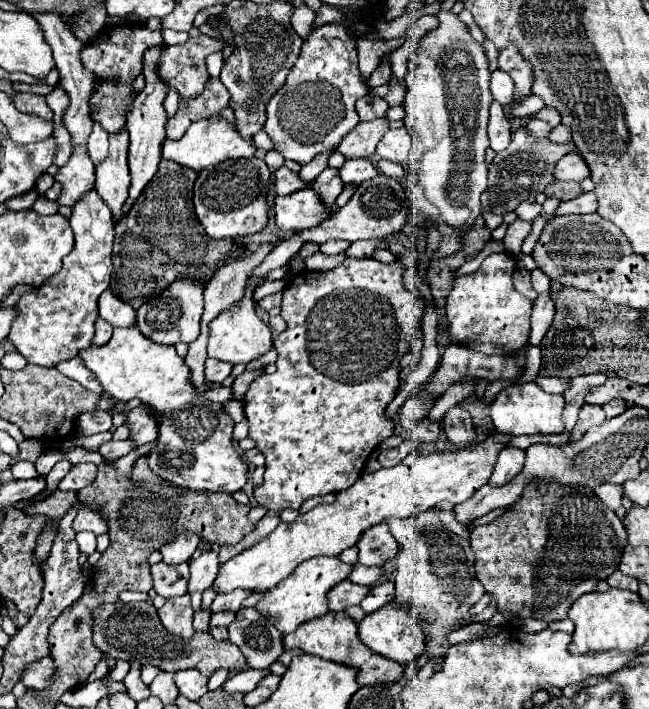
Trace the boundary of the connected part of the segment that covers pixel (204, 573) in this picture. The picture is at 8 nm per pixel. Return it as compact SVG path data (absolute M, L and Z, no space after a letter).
M205 551L201 557L193 559L191 563L191 579L189 579L189 593L193 591L205 591L211 587L211 583L217 577L219 571L219 553L217 551Z

